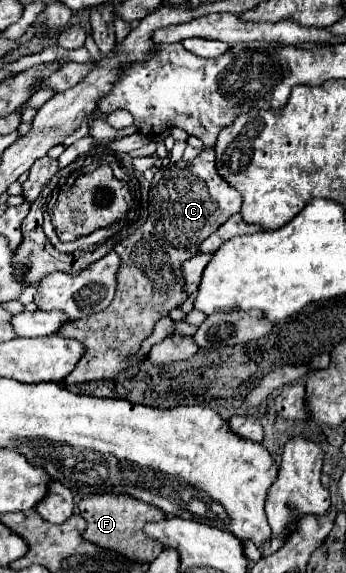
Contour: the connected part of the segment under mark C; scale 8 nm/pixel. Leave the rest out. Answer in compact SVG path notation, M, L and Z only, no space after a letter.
M202 147L190 161L180 159L156 169L148 203L148 221L114 247L122 261L116 277L118 289L114 301L102 313L72 321L58 331L60 335L78 339L86 345L82 361L78 361L76 369L62 381L64 387L110 379L126 369L124 357L140 349L140 343L152 333L160 317L186 301L188 295L182 291L182 263L194 257L198 245L230 215L240 211L242 197L216 173L214 149Z

